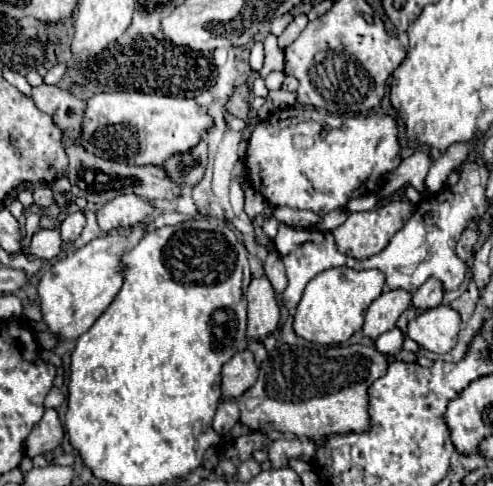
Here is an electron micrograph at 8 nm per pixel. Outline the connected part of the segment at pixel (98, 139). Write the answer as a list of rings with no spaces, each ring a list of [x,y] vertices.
[[[136,90],[103,92],[86,102],[82,132],[78,142],[90,152],[106,160],[134,166],[162,166],[176,152],[196,146],[200,136],[212,126],[212,118],[200,110],[194,100],[180,96],[148,96]]]

